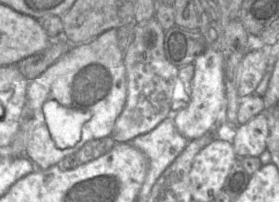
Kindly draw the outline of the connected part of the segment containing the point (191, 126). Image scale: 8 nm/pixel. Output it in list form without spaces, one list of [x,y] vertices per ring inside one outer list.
[[[206,48],[193,62],[195,72],[192,79],[191,99],[185,108],[171,114],[177,130],[189,141],[212,132],[221,119],[224,122],[226,107],[225,61],[224,53]]]

